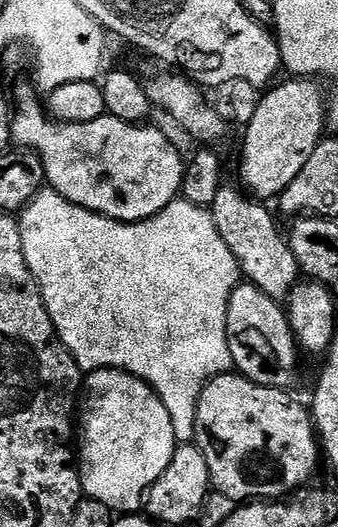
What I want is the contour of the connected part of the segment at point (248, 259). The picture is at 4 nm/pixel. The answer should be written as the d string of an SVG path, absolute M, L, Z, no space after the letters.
M230 186L220 188L217 198L211 203L209 209L211 217L215 219L221 238L225 239L225 244L237 258L244 279L259 287L271 299L278 302L286 301L301 280L297 258L293 254L288 237L284 233L282 236L275 229L275 220L267 209L270 207L240 192Z

